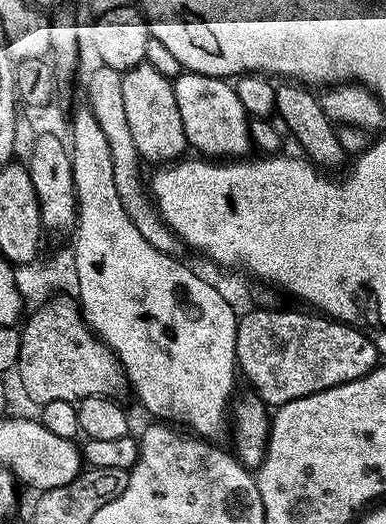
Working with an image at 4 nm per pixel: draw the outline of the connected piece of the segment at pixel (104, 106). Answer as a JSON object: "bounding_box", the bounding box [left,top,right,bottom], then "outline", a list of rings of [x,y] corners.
{"bounding_box":[86,65,182,255],"outline":[[[97,65],[96,71],[88,78],[88,98],[86,105],[94,112],[94,120],[98,120],[98,125],[106,135],[106,141],[110,144],[110,156],[114,156],[114,184],[118,187],[118,196],[122,200],[122,208],[126,208],[126,216],[134,220],[134,228],[146,236],[146,241],[154,244],[158,252],[179,255],[182,250],[180,237],[164,225],[160,219],[160,213],[146,189],[146,182],[140,179],[140,166],[142,159],[138,148],[134,148],[134,136],[130,136],[130,127],[126,120],[126,108],[122,97],[122,73],[109,66]]]}

